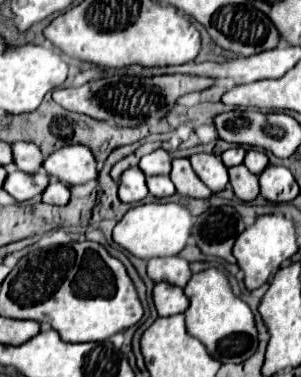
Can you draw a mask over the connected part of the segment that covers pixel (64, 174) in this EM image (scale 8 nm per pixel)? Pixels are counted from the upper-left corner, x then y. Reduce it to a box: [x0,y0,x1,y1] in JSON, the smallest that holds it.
[43,146,97,186]

